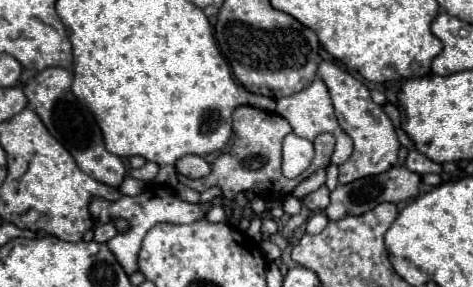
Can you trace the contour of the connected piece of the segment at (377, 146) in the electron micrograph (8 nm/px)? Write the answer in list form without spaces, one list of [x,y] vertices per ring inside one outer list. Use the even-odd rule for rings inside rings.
[[[321,62],[317,76],[329,88],[339,126],[351,136],[355,144],[351,158],[339,166],[339,182],[349,184],[351,180],[375,176],[375,174],[385,172],[387,168],[393,168],[397,164],[397,150],[399,150],[395,128],[391,120],[387,118],[387,114],[383,112],[383,108],[371,100],[367,86],[333,62]]]

